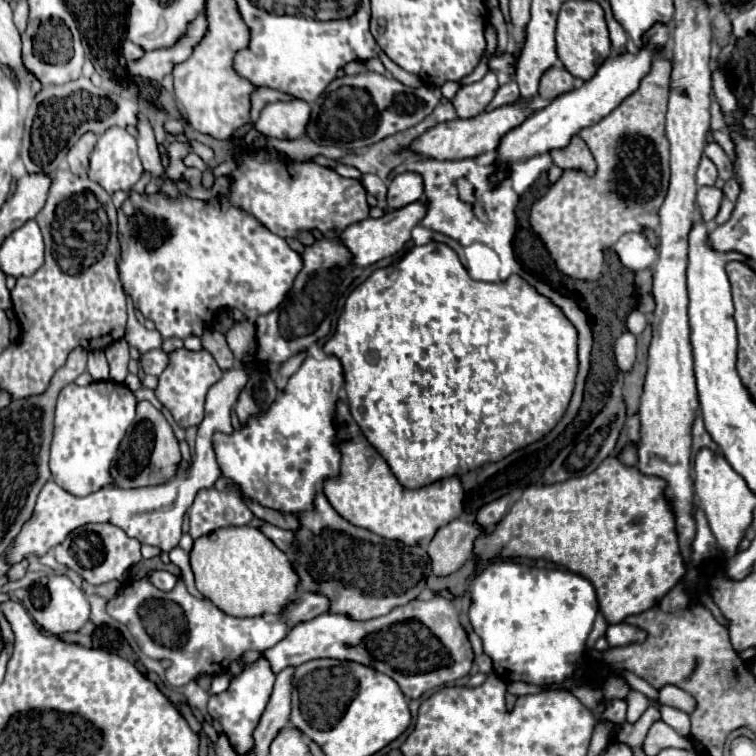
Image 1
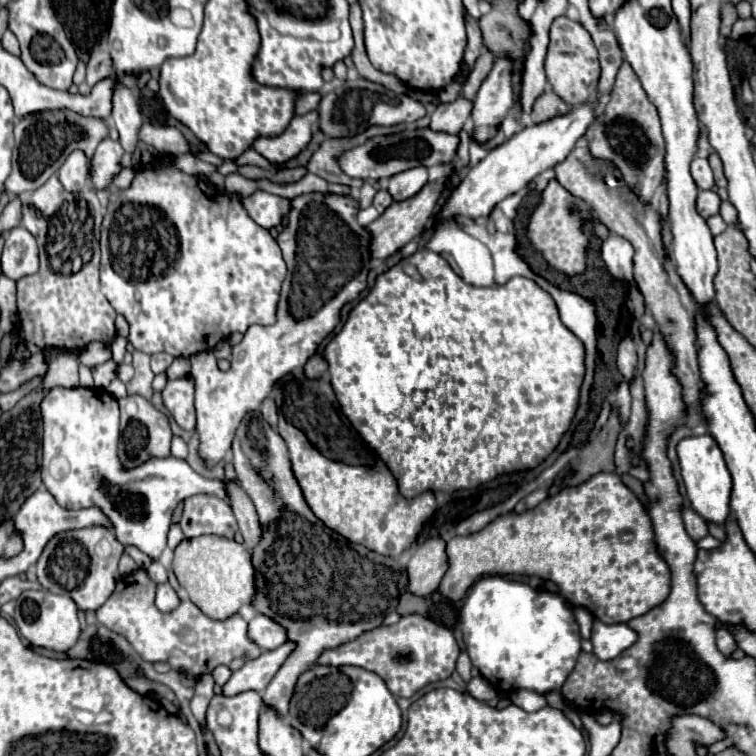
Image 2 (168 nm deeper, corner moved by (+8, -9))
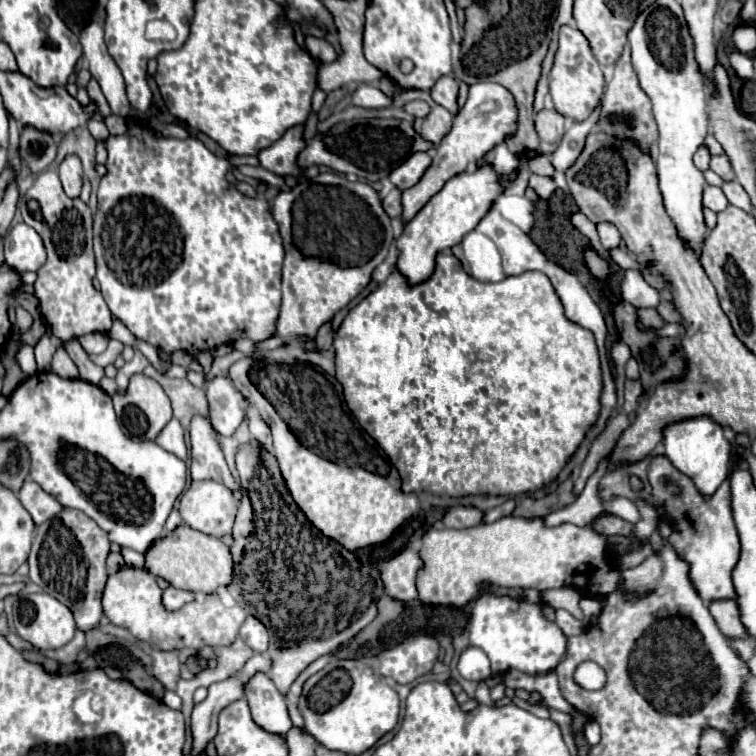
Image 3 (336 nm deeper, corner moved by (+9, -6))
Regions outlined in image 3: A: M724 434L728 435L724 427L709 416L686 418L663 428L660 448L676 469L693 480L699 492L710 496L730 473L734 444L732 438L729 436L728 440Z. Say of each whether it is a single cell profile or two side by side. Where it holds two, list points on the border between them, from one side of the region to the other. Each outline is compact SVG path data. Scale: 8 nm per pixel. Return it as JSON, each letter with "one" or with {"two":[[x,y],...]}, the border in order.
{"A":"one"}

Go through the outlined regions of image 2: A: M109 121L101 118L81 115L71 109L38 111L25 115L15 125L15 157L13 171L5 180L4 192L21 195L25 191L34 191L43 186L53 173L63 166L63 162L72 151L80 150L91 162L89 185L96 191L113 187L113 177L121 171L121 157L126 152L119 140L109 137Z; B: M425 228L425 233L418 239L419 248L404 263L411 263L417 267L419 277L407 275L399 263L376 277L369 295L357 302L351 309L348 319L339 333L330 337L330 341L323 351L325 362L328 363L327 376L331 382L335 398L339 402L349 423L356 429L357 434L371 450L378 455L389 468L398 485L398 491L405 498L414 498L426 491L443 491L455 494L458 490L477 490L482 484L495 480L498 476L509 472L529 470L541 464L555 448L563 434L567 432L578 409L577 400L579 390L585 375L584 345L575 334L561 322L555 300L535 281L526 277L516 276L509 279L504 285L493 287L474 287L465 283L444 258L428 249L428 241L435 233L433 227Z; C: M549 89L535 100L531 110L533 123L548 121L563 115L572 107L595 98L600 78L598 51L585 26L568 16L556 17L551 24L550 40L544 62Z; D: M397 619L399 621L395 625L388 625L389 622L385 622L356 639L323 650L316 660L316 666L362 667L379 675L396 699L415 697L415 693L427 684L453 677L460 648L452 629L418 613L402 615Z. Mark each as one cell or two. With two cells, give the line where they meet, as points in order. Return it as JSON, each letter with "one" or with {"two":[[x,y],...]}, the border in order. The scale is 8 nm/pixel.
{"A":{"two":[[108,136],[98,144],[89,160]]},"B":"one","C":{"two":[[549,89],[551,88],[572,106]]},"D":"one"}

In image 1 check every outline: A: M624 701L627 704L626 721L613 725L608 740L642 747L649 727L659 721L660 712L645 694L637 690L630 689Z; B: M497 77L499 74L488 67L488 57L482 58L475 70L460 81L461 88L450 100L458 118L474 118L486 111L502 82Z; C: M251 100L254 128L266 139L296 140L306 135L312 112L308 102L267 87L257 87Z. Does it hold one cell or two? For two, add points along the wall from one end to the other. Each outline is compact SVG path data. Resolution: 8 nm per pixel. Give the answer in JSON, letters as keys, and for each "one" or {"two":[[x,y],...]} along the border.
{"A":{"two":[[652,704],[634,722],[626,721]]},"B":{"two":[[489,70],[477,81],[461,85]]},"C":{"two":[[293,99],[268,103],[258,113],[253,122]]}}

